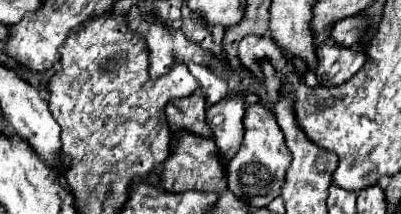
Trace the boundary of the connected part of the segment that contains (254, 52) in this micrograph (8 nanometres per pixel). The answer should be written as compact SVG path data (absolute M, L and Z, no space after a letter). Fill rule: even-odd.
M249 34L239 42L239 60L257 78L263 78L261 70L257 66L259 60L269 60L277 72L281 72L287 66L287 58L285 58L285 54L281 54L279 46L271 38L255 36L255 34Z

